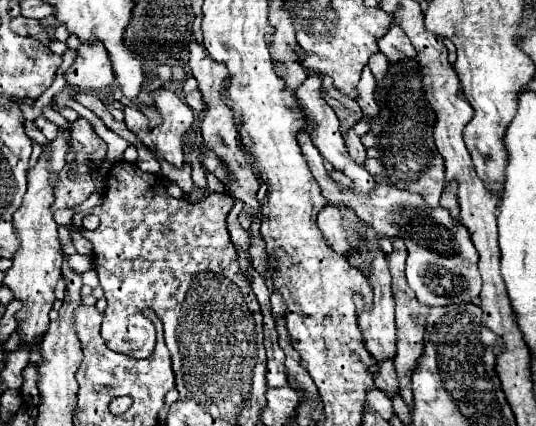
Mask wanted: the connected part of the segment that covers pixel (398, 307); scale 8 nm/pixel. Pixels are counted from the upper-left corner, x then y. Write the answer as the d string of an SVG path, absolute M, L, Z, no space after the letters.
M397 238L393 242L393 252L387 256L389 260L389 270L393 276L393 298L395 298L395 316L397 316L397 354L393 358L395 362L395 372L397 372L397 380L399 380L399 392L405 398L407 406L411 406L411 374L415 370L415 364L421 356L423 350L423 328L425 328L425 318L429 314L427 306L421 306L417 302L417 298L413 296L413 290L407 286L405 280L405 244L401 242L401 238Z

